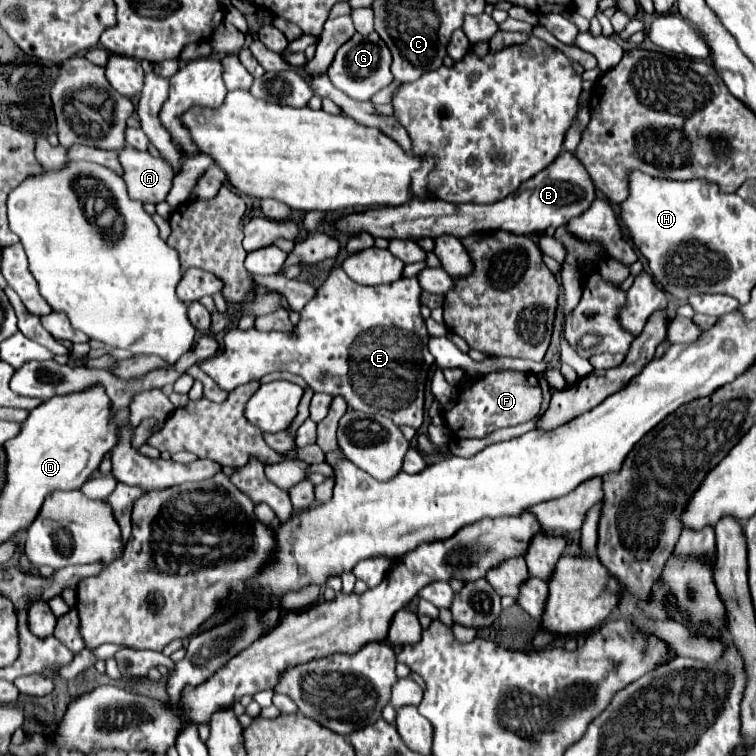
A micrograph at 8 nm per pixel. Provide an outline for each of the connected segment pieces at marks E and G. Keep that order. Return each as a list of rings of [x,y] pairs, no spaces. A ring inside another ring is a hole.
[[[337,267],[305,305],[301,321],[291,335],[231,329],[225,335],[225,351],[201,361],[199,369],[225,391],[273,371],[289,371],[301,375],[313,391],[333,397],[343,395],[347,405],[357,411],[381,413],[397,425],[417,429],[423,423],[423,391],[427,371],[433,365],[427,349],[429,333],[419,311],[421,293],[417,277],[365,287]]]
[[[373,31],[367,37],[355,33],[349,41],[345,41],[333,63],[327,69],[327,75],[331,79],[331,83],[343,91],[345,95],[349,95],[355,101],[371,101],[371,97],[375,93],[379,93],[381,89],[385,89],[387,85],[393,83],[393,75],[391,75],[391,53],[389,47],[383,43],[383,39]]]

